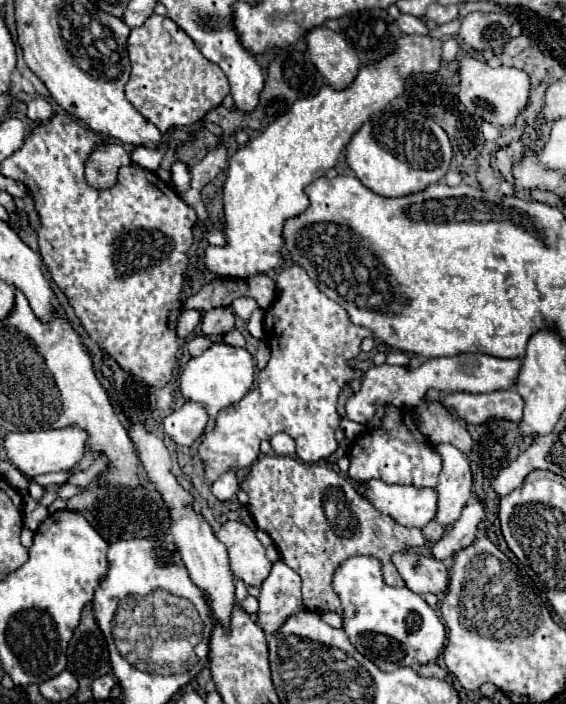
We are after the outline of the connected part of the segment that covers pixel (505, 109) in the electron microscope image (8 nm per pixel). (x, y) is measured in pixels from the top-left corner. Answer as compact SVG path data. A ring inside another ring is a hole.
M463 57L461 71L459 71L459 101L469 109L469 113L481 117L483 121L493 123L495 127L509 129L515 127L519 113L529 105L529 91L531 91L531 77L527 71L517 67L489 67L485 61Z

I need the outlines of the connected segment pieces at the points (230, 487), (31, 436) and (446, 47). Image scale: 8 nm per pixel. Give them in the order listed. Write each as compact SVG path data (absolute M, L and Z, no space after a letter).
M229 471L229 473L223 473L215 483L213 483L213 495L219 499L219 501L227 501L227 499L233 499L237 489L239 489L239 481L235 477L235 471Z
M67 427L67 429L41 429L41 431L25 431L25 433L7 433L5 435L5 453L7 459L25 475L43 475L55 471L69 471L83 455L85 455L85 439L87 431Z
M451 37L443 41L443 61L455 61L459 53L459 43Z

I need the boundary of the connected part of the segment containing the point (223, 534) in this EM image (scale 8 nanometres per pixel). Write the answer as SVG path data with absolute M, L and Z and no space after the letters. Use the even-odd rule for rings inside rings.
M227 521L217 531L217 537L229 551L229 565L233 575L239 577L245 585L259 587L271 571L273 563L267 559L265 547L257 539L255 529L241 521Z

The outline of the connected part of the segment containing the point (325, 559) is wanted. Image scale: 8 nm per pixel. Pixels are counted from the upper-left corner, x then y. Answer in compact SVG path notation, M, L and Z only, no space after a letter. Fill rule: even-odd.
M259 455L241 489L249 495L247 509L257 527L271 535L281 559L301 575L303 605L315 613L339 613L339 597L331 589L331 573L347 557L379 557L383 561L383 581L393 587L403 587L405 581L399 577L395 565L391 565L391 553L425 543L421 529L403 527L379 513L357 493L351 481L323 465L309 465L287 455Z

